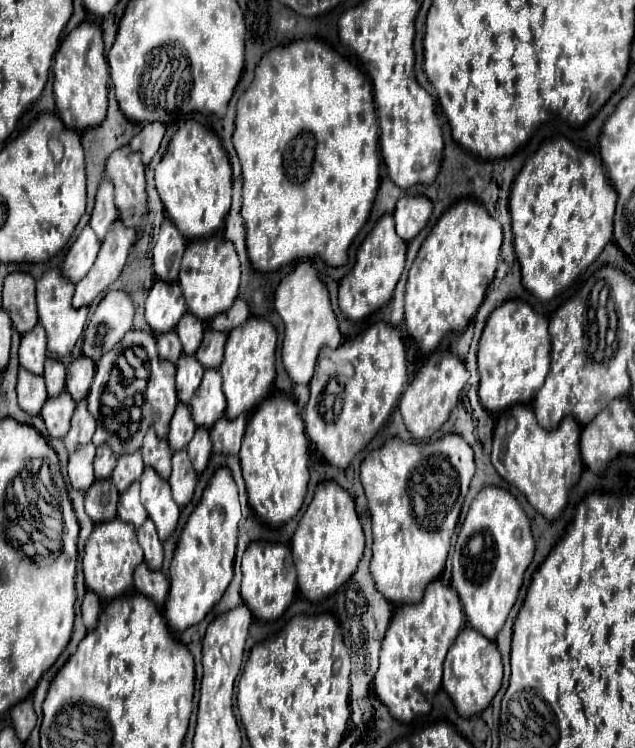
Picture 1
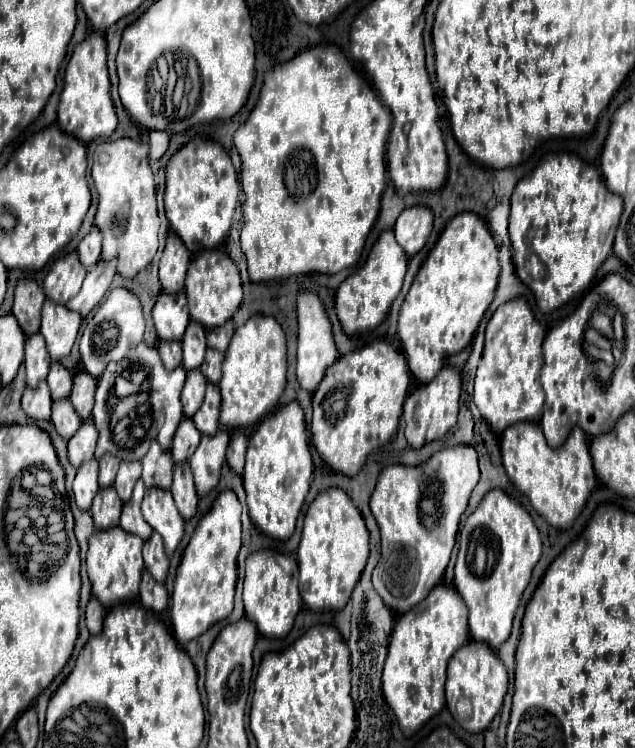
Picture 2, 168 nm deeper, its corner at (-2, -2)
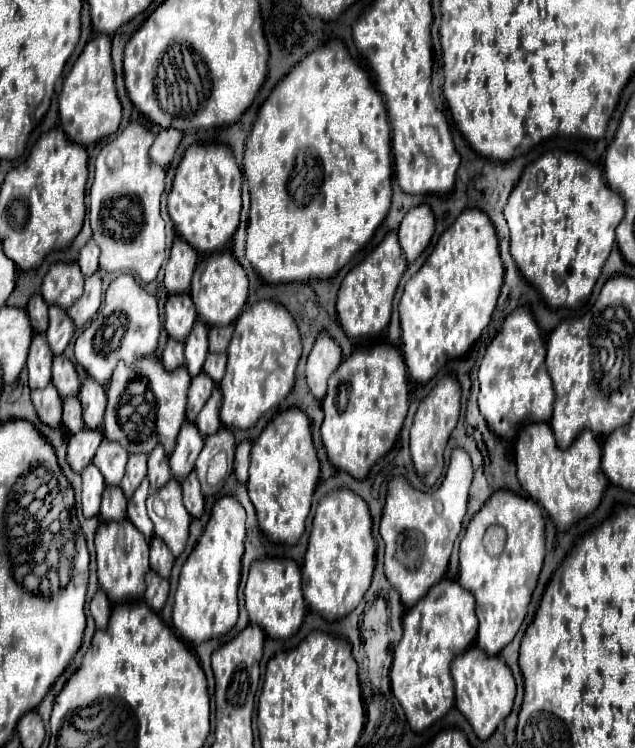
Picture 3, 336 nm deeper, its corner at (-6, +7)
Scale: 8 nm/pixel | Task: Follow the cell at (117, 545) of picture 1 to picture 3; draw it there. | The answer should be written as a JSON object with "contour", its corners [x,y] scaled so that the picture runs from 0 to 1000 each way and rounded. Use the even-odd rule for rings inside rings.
{"contour":[[[205,695],[161,698],[148,719],[151,727],[151,754],[154,754],[154,781],[170,794],[173,805],[186,807],[205,799],[220,799],[230,789],[227,767],[233,765],[233,725],[220,709],[208,703]]]}

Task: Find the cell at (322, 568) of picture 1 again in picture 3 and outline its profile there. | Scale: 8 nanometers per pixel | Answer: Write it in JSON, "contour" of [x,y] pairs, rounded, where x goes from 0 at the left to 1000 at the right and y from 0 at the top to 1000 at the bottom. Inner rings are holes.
{"contour":[[[548,652],[507,663],[491,698],[491,714],[476,754],[477,794],[488,816],[513,829],[532,829],[564,810],[586,778],[592,725],[580,674]]]}

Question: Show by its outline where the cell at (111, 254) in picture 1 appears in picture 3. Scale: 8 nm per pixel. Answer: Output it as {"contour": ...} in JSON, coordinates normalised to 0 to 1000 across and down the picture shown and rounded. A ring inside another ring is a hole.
{"contour":[[[145,366],[135,372],[132,393],[107,412],[107,422],[120,430],[120,439],[129,439],[145,422],[154,417],[157,409],[157,396],[161,396],[161,366]]]}

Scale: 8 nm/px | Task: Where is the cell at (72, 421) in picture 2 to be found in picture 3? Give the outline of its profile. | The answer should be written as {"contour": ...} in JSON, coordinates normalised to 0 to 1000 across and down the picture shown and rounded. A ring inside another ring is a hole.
{"contour":[[[98,532],[98,540],[101,540],[101,553],[98,553],[98,570],[110,578],[110,580],[120,580],[132,572],[132,564],[129,564],[129,543],[123,537],[123,532]]]}

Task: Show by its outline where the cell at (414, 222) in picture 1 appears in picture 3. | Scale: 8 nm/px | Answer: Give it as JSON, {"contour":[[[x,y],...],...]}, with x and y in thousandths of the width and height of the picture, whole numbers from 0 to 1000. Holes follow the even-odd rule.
{"contour":[[[674,273],[646,278],[627,305],[627,318],[633,337],[643,350],[652,350],[665,334],[677,326],[683,313],[683,286]]]}

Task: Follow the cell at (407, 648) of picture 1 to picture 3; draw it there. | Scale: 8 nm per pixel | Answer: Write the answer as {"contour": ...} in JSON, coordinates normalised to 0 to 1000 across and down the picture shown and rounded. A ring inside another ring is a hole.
{"contour":[[[696,775],[687,783],[680,783],[674,794],[636,821],[633,840],[636,840],[636,850],[620,869],[620,888],[614,893],[614,917],[617,917],[617,928],[636,947],[639,963],[649,971],[649,976],[665,979],[690,960],[696,960],[715,941],[715,912],[709,904],[709,885],[715,877],[728,874],[750,856],[753,829],[746,821],[746,797],[743,791],[731,789],[721,778]]]}

